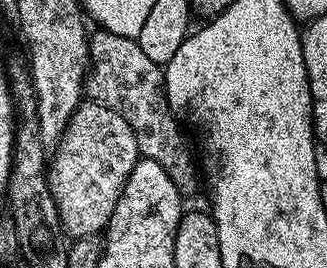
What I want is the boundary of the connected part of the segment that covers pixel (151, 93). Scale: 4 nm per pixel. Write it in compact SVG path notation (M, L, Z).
M100 29L92 32L89 57L91 66L85 81L85 95L92 102L107 105L107 109L119 113L119 117L123 117L135 133L138 152L144 158L163 165L163 169L167 169L167 177L175 181L182 196L189 197L197 187L193 180L193 155L188 145L181 143L178 116L174 115L165 96L162 64L151 61L137 40Z

